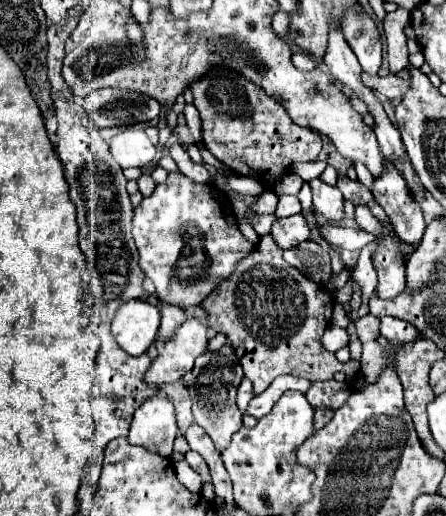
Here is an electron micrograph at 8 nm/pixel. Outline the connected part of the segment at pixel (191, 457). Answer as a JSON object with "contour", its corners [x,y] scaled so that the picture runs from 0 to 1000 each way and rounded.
{"contour":[[[424,872],[419,880],[415,880],[415,891],[451,919],[451,926],[455,926],[455,934],[473,934],[473,922],[469,922],[469,907],[460,903],[460,891],[442,880],[442,876],[433,876],[433,872]]]}

